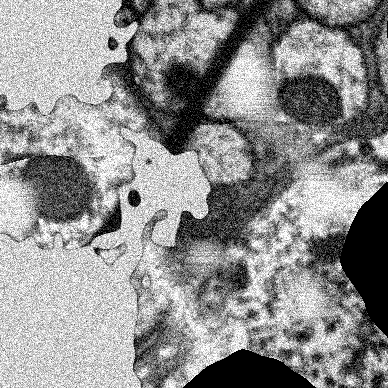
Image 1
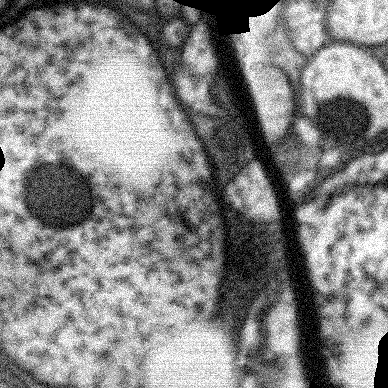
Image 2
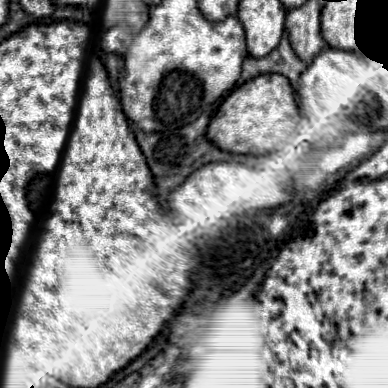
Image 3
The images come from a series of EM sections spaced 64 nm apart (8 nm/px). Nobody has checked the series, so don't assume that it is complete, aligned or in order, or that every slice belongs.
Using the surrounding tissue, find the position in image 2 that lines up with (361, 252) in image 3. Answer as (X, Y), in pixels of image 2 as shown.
(325, 266)

